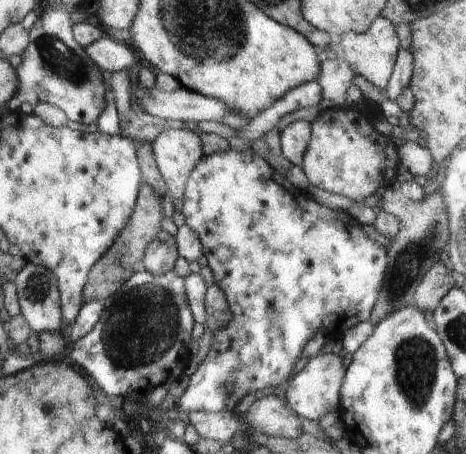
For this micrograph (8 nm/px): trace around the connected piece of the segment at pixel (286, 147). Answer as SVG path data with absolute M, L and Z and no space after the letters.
M297 120L281 134L280 151L298 168L302 167L303 156L310 140L310 124L305 120Z

